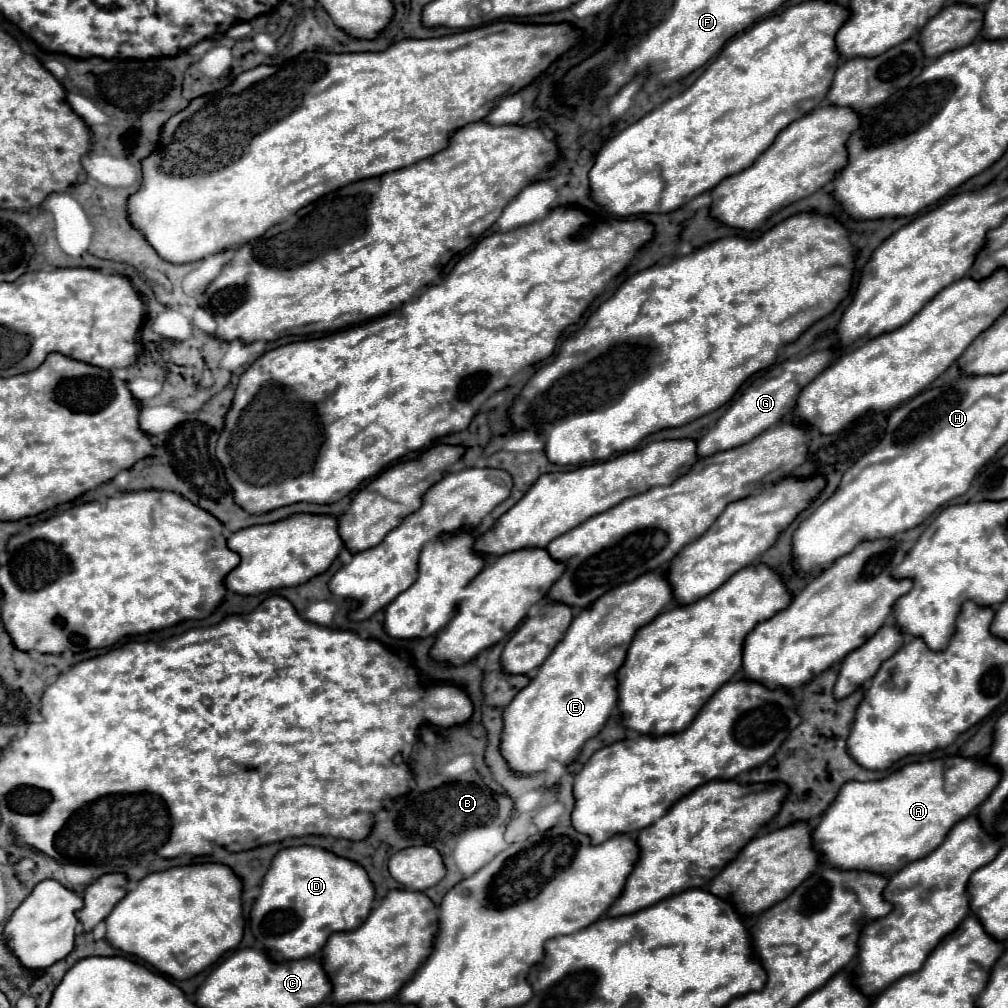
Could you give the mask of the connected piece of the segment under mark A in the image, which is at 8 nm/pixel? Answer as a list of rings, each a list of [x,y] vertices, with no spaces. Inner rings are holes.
[[[945,756],[907,764],[883,780],[847,782],[811,832],[819,862],[835,870],[867,870],[889,878],[909,862],[925,858],[997,786],[997,774],[977,762],[981,758]]]

